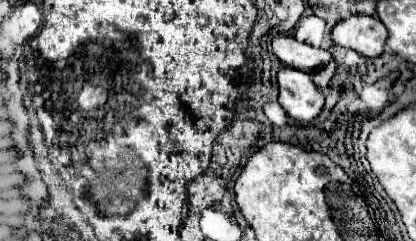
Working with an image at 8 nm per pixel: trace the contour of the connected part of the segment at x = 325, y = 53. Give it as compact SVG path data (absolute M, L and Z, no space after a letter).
M287 34L273 36L273 54L287 66L293 66L303 72L315 72L317 68L323 68L331 60L329 50L307 46Z

